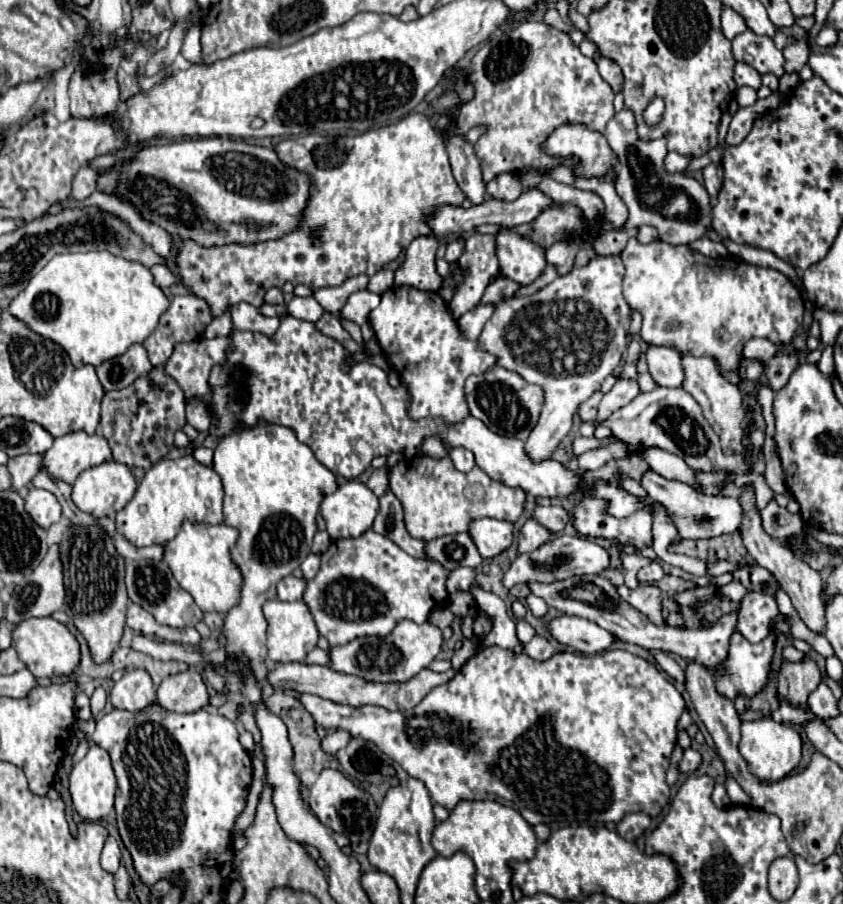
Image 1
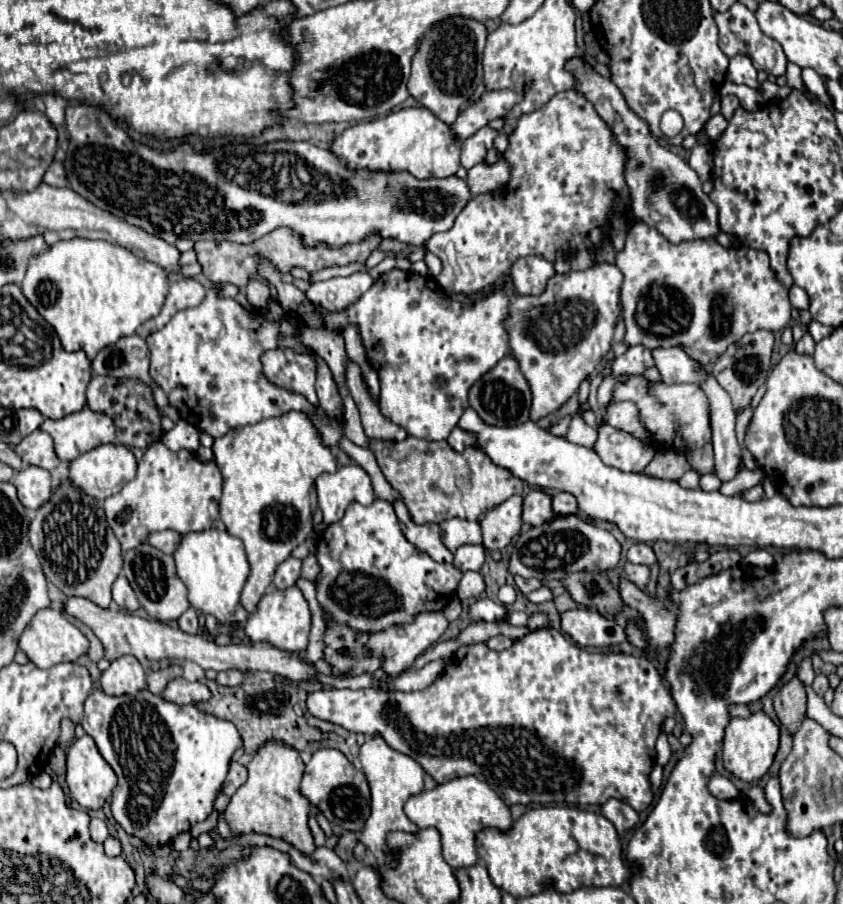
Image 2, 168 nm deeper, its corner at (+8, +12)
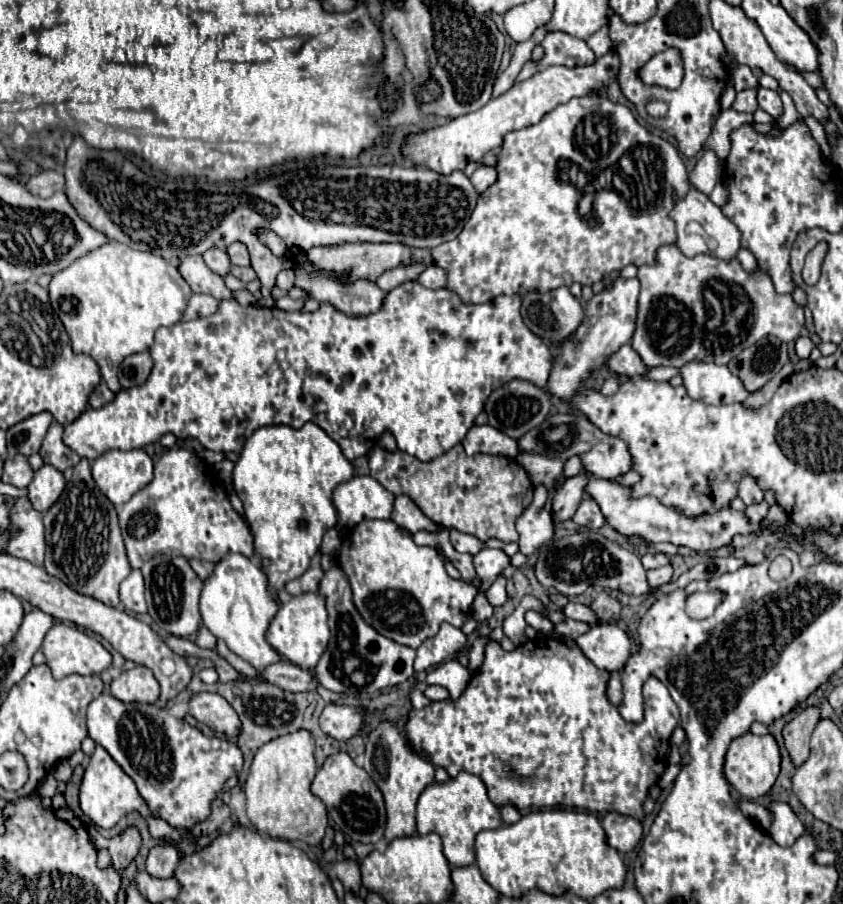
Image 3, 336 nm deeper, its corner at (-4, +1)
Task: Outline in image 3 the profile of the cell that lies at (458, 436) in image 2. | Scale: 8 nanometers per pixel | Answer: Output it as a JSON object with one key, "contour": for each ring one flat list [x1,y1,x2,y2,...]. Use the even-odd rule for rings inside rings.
{"contour":[[474,425,464,441,464,449,468,455,476,453,488,453,488,455,504,455,504,457,516,457,518,455,518,445,512,437,506,433,494,429,492,425]]}

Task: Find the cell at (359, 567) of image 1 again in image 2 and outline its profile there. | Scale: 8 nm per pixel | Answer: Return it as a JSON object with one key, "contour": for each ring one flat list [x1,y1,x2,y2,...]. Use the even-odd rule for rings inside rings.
{"contour":[[374,500,370,506,352,504,340,522,328,526,316,542,316,558,320,564,320,578,316,582,316,600,324,618,336,624,348,624,354,630,386,630,394,624,410,622,418,612,442,610,456,590,462,572,452,564,436,562,428,554,412,546,398,524,394,508,386,500]]}

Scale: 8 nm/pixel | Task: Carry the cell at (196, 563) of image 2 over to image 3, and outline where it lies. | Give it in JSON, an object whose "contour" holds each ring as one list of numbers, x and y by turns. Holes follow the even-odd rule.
{"contour":[[230,553,226,559,216,563,212,577,204,581,200,595,200,615,206,629,258,671,264,671,268,665,280,661,280,653,266,641,266,629,278,607,280,597,270,593,268,577,262,567,254,565,252,559,240,553]]}

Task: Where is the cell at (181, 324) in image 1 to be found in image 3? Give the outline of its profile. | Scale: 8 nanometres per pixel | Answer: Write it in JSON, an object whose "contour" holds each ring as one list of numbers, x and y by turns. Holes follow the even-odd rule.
{"contour":[[192,295,184,311,184,321,196,319,196,317,208,317,216,309,218,309,218,299,214,299,212,295]]}

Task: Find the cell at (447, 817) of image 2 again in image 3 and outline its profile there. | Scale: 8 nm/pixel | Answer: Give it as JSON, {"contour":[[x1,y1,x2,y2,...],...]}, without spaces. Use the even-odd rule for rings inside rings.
{"contour":[[458,773,454,779,446,783,428,785,416,807,416,831,420,835,438,833,442,839,442,851,450,865,464,867,474,863,474,837,484,829,498,829,502,825,498,807,488,799,484,783,480,777,472,773]]}

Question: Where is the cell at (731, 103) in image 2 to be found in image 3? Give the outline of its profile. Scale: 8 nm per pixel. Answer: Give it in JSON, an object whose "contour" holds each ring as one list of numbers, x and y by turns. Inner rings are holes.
{"contour":[[744,89,736,93,736,99,732,103,732,109,736,111,744,111,744,113,754,113,758,109,758,101,756,101,756,89]]}

